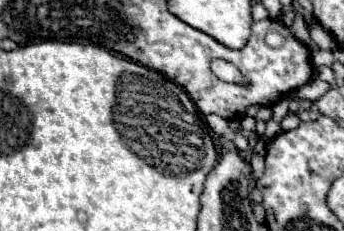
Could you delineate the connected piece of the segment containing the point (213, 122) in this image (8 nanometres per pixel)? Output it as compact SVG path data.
M207 115L206 123L215 135L221 136L227 131L227 121L223 117L219 117L219 115Z

